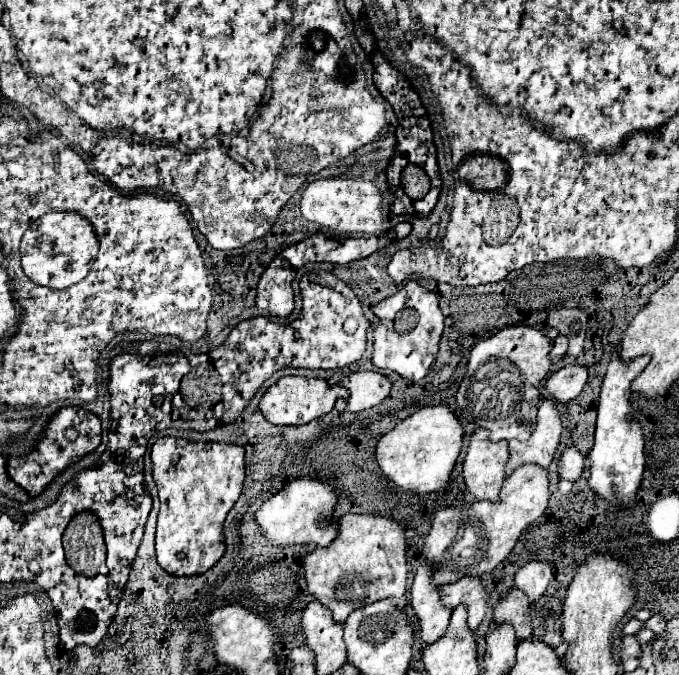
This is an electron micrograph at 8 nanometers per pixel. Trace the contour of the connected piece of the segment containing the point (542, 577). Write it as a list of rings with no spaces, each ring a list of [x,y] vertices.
[[[528,560],[526,564],[522,564],[518,568],[518,572],[514,576],[514,584],[522,592],[526,592],[530,602],[536,602],[544,594],[546,586],[552,578],[554,578],[554,574],[552,574],[552,566],[548,562]]]

